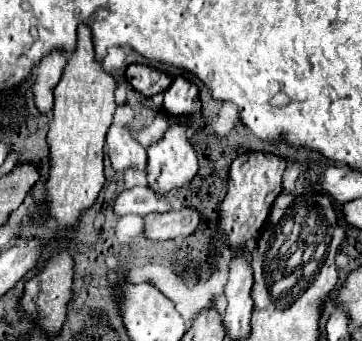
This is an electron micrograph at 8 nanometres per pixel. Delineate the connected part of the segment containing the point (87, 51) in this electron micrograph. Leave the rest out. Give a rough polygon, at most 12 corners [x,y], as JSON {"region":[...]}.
{"region":[[79,25],[37,65],[51,113],[49,215],[75,227],[105,185],[115,77]]}

